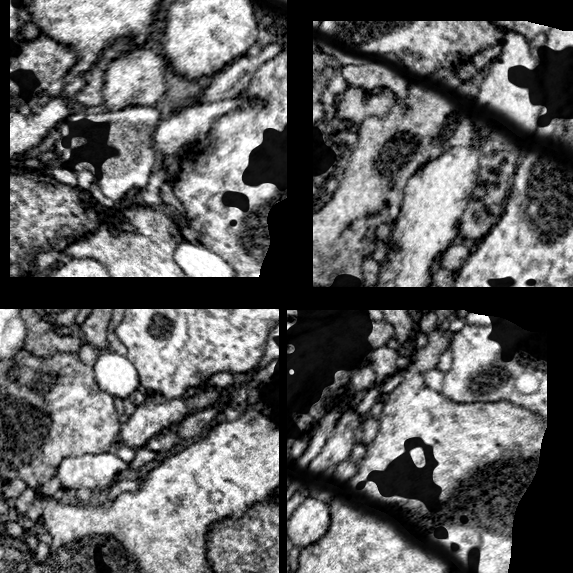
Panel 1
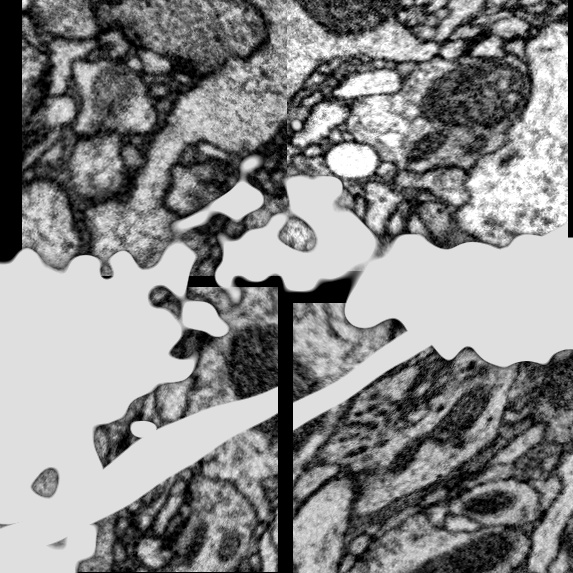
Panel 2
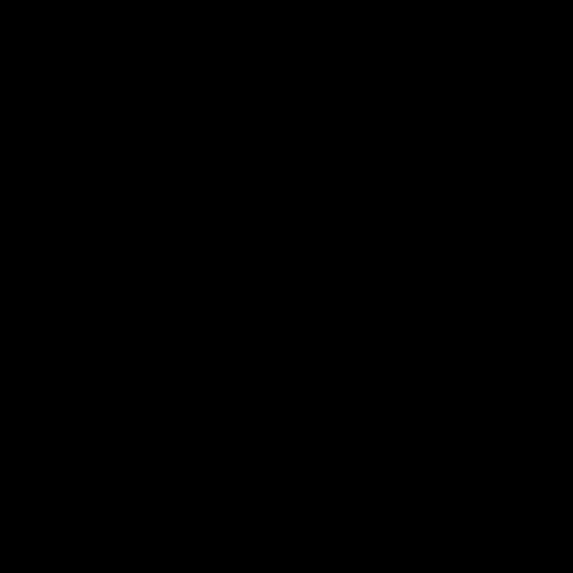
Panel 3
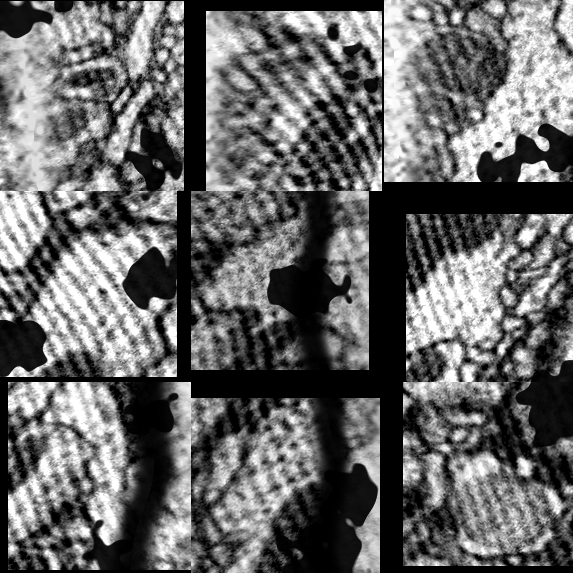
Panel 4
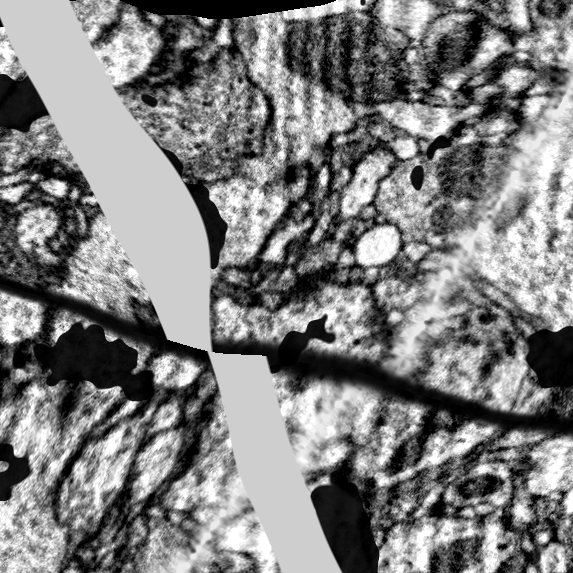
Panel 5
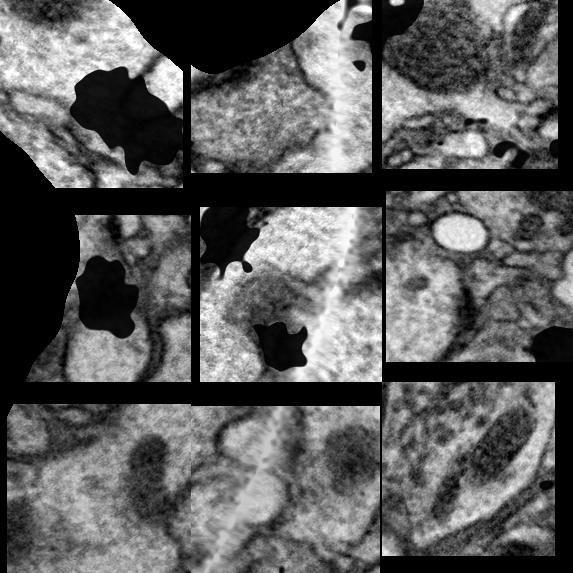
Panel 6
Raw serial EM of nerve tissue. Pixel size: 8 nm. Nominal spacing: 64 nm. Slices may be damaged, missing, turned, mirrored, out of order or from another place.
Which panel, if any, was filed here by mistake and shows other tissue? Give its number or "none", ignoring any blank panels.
none

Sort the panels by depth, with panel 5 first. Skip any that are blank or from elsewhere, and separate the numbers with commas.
5, 6, 2, 1, 4

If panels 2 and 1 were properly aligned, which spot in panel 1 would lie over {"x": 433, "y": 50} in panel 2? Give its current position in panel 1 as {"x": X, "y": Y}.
{"x": 29, "y": 494}

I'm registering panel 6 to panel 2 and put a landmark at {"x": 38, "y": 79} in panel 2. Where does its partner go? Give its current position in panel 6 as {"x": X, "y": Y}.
{"x": 107, "y": 221}

